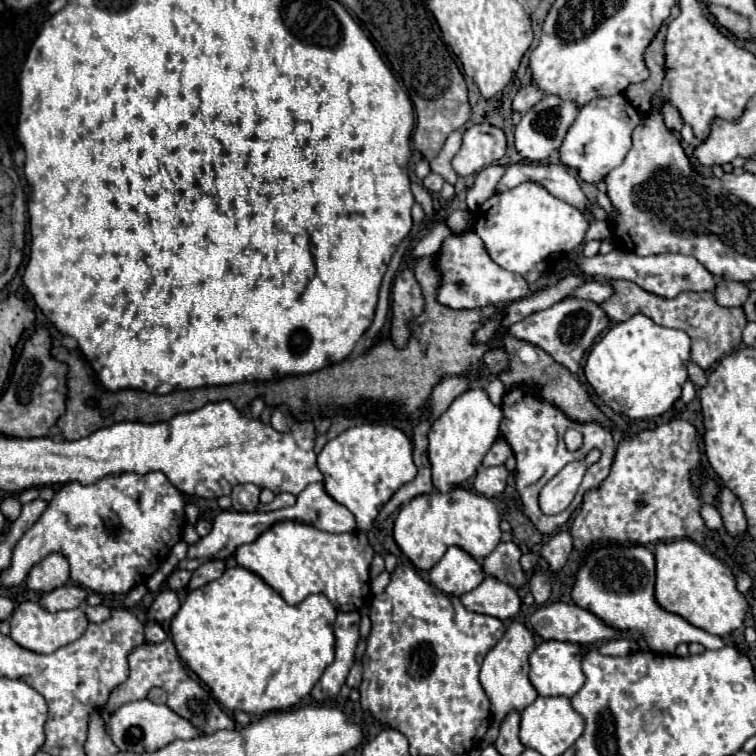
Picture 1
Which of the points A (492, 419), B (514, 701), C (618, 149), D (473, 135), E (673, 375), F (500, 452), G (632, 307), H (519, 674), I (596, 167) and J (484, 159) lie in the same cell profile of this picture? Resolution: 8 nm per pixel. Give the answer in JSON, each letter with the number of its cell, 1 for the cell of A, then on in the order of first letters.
{"A":1,"B":2,"C":3,"D":4,"E":5,"F":6,"G":7,"H":2,"I":3,"J":4}

